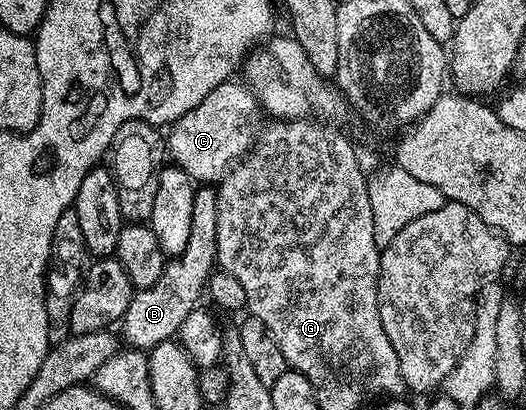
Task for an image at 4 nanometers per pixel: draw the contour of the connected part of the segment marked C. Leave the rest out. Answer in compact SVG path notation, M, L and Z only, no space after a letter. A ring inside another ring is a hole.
M231 81L216 85L196 109L188 109L184 117L180 117L168 131L168 159L173 166L182 167L184 173L194 178L195 184L214 185L221 180L222 176L239 162L251 150L252 138L250 139L250 120L254 121L260 112L260 104L257 95L242 81Z

